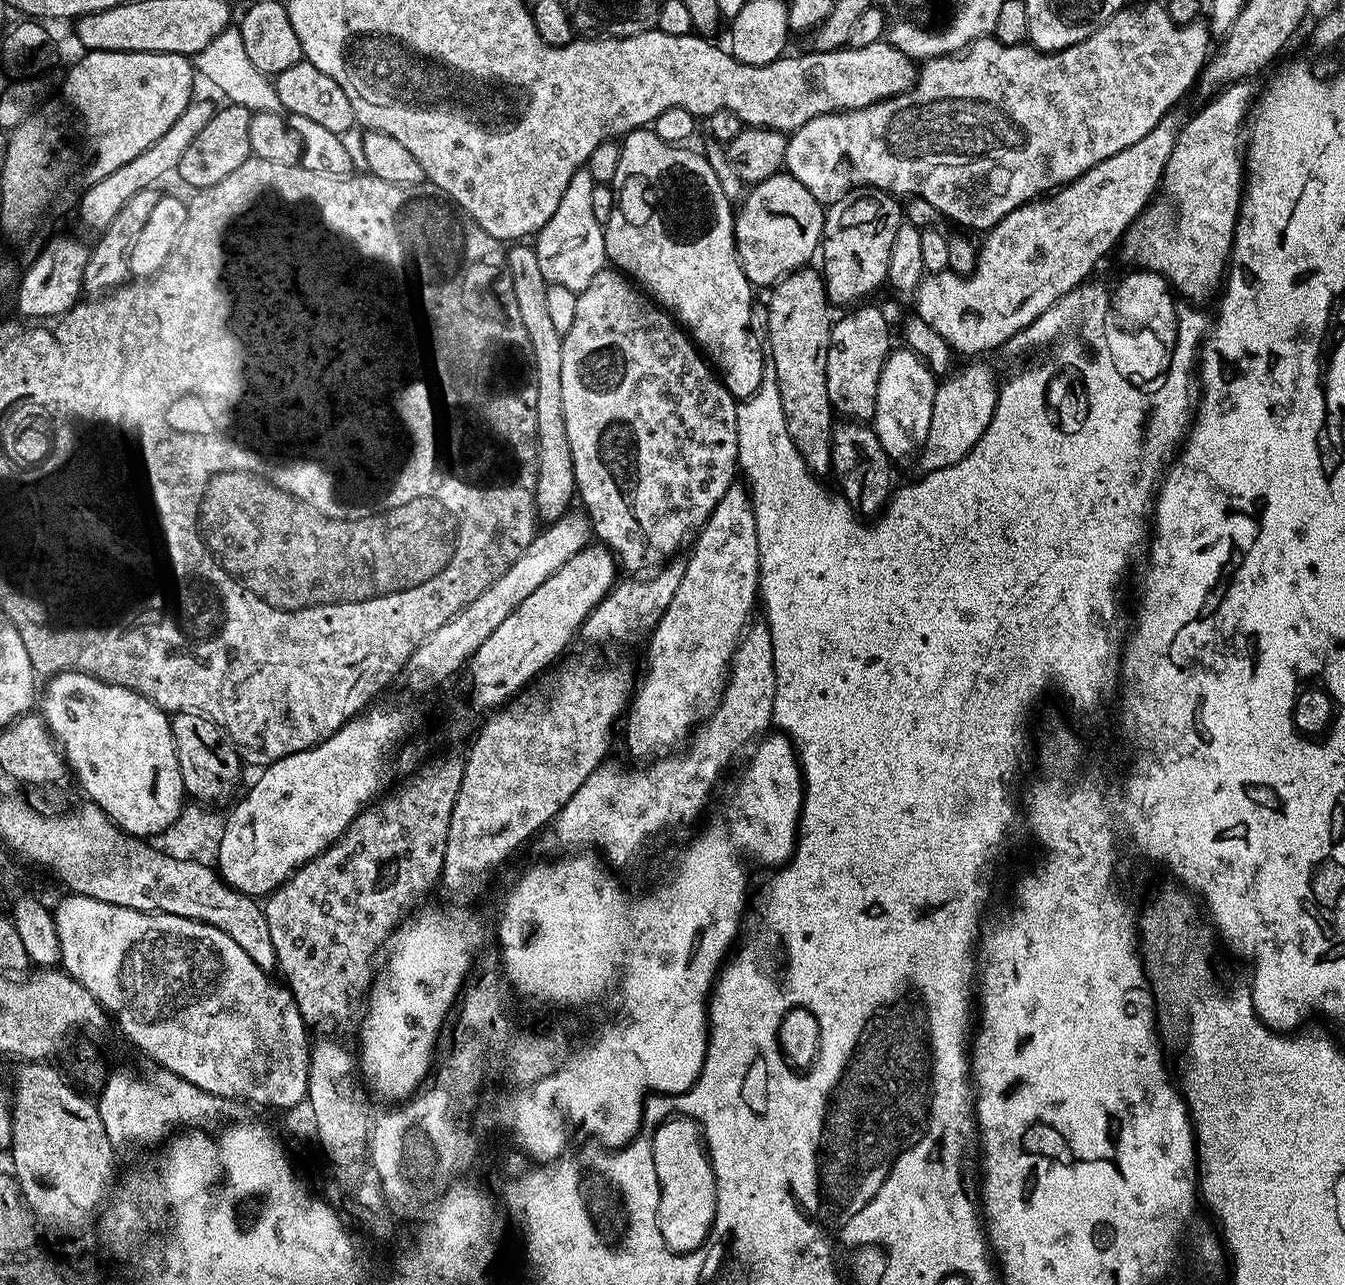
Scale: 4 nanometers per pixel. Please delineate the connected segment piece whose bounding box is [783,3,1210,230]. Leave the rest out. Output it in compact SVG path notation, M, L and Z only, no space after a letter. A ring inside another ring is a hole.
M1163 3L1144 4L1141 8L1131 8L1131 6L1121 8L1105 24L1101 24L1098 30L1094 30L1094 34L1090 34L1090 38L1086 38L1061 52L1045 54L1027 43L1003 44L1001 40L995 38L975 40L963 50L962 54L934 57L932 60L923 61L916 73L916 83L902 94L892 96L889 100L880 100L877 104L871 104L865 108L855 108L849 112L822 114L810 122L806 122L787 137L788 145L785 150L783 167L789 176L802 182L802 186L806 186L806 190L810 190L810 194L814 194L814 198L818 198L821 204L827 206L836 200L844 199L846 195L844 184L860 184L856 186L867 186L869 189L886 192L898 198L898 190L902 188L900 162L896 162L892 156L886 156L886 148L890 148L890 152L898 154L896 158L900 158L900 154L910 154L916 158L938 154L944 158L952 158L954 164L960 156L974 158L974 160L992 158L990 164L996 166L996 170L990 168L994 174L994 178L992 178L994 180L992 212L984 212L986 214L984 220L976 218L976 230L990 229L1014 209L1043 197L1063 185L1072 183L1073 180L1077 180L1083 172L1090 170L1098 162L1102 162L1106 158L1118 154L1118 150L1126 150L1126 146L1134 146L1134 142L1146 138L1146 134L1150 134L1150 130L1154 130L1154 126L1158 126L1160 119L1168 112L1173 111L1179 105L1176 103L1191 88L1194 88L1194 85L1199 81L1201 72L1204 71L1204 65L1210 56L1210 48L1208 52L1210 28L1207 23L1200 23L1176 24L1174 18L1170 18L1168 9Z

